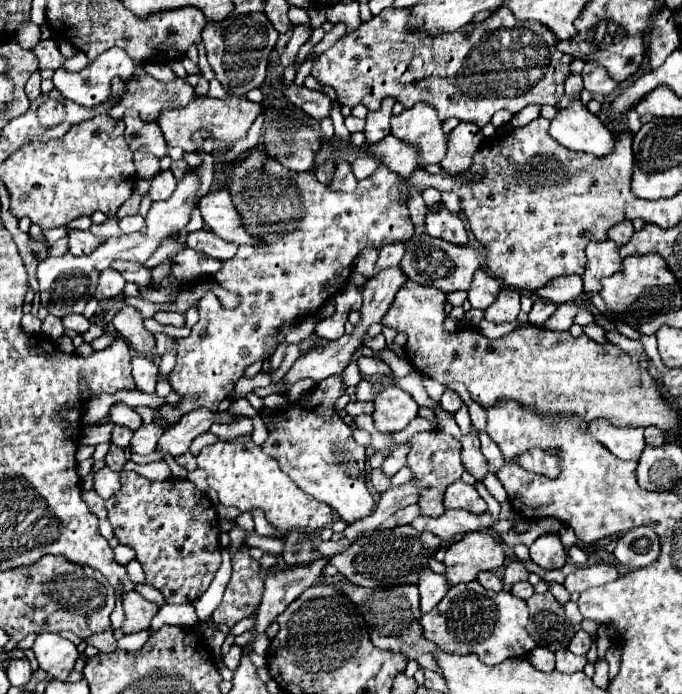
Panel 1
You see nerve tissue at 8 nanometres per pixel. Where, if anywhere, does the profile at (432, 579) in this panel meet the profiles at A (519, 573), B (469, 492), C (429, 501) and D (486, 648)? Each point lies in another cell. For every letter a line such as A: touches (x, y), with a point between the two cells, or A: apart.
A: apart
B: apart
C: apart
D: touches (438, 603)

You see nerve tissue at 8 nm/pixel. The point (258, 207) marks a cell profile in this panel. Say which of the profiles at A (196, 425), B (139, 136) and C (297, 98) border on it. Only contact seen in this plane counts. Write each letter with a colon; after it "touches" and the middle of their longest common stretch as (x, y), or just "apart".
A: touches (190, 411)
B: apart
C: apart

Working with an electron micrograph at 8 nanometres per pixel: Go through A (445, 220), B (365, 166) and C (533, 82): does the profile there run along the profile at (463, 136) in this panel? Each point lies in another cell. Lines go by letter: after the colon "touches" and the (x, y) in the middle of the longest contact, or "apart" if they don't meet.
A: apart
B: apart
C: touches (471, 123)

